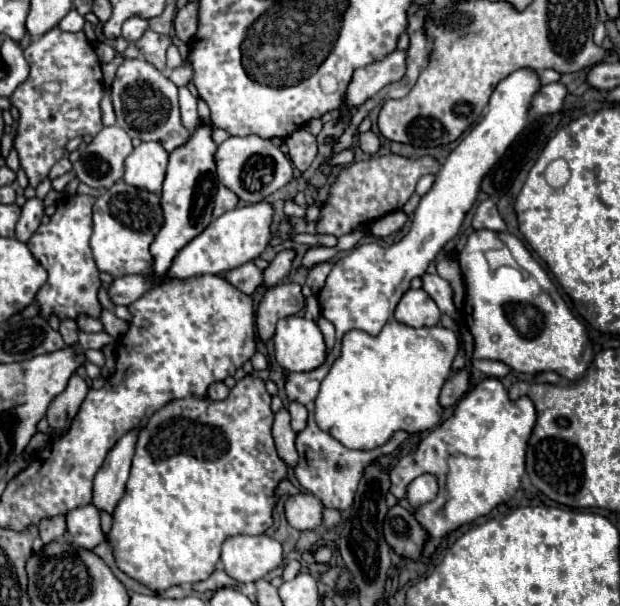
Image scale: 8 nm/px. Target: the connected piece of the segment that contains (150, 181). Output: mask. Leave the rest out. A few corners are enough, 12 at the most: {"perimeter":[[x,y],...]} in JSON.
{"perimeter":[[141,142],[125,160],[127,184],[161,192],[167,150]]}

